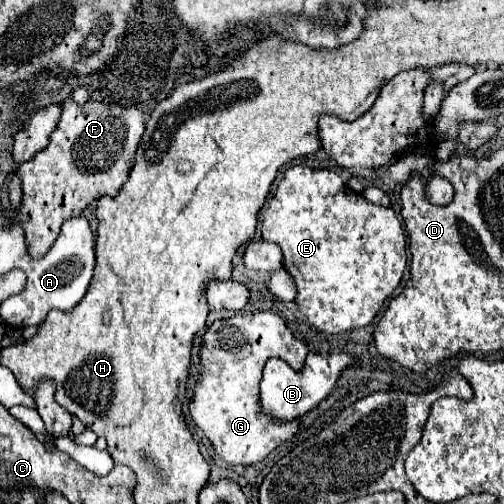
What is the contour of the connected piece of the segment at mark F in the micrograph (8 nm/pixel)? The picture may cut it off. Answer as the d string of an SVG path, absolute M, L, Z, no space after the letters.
M74 100L62 102L62 118L50 134L48 148L16 170L22 180L22 202L10 210L10 218L22 222L32 258L42 258L52 248L64 220L80 216L102 196L118 196L132 170L142 134L144 114L134 106L124 108L96 100L82 106Z

